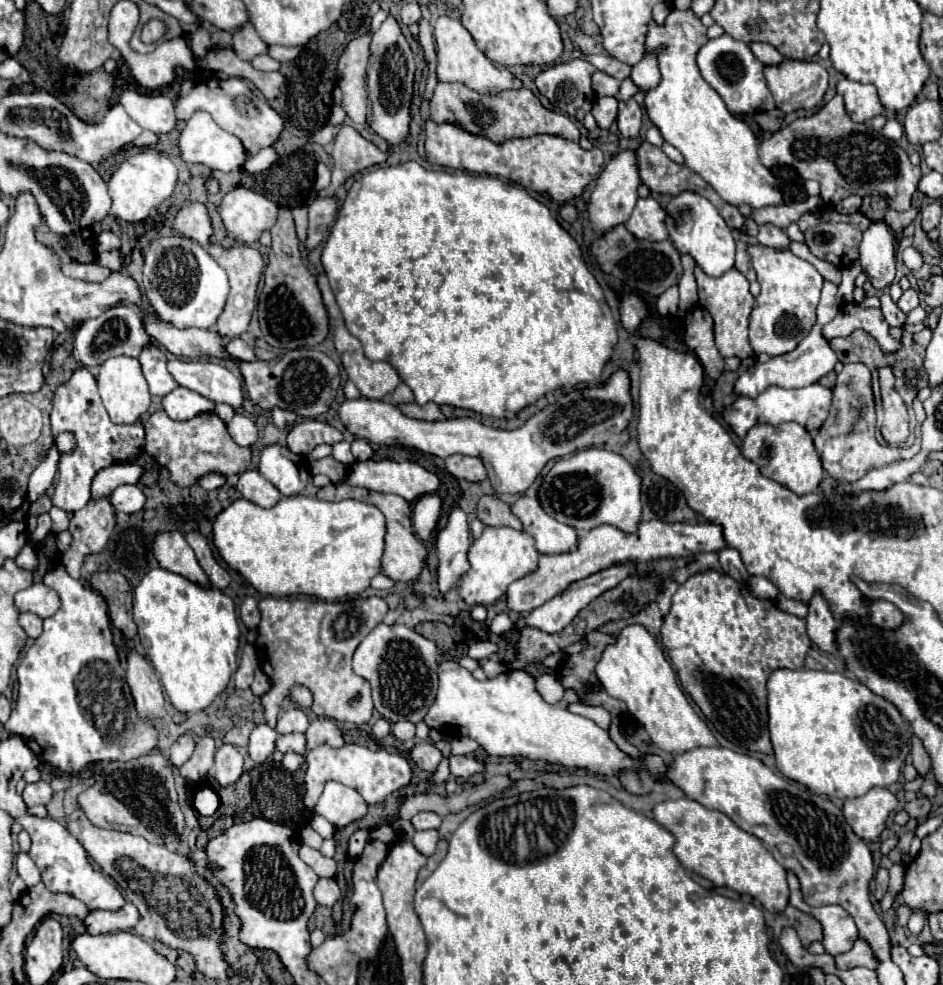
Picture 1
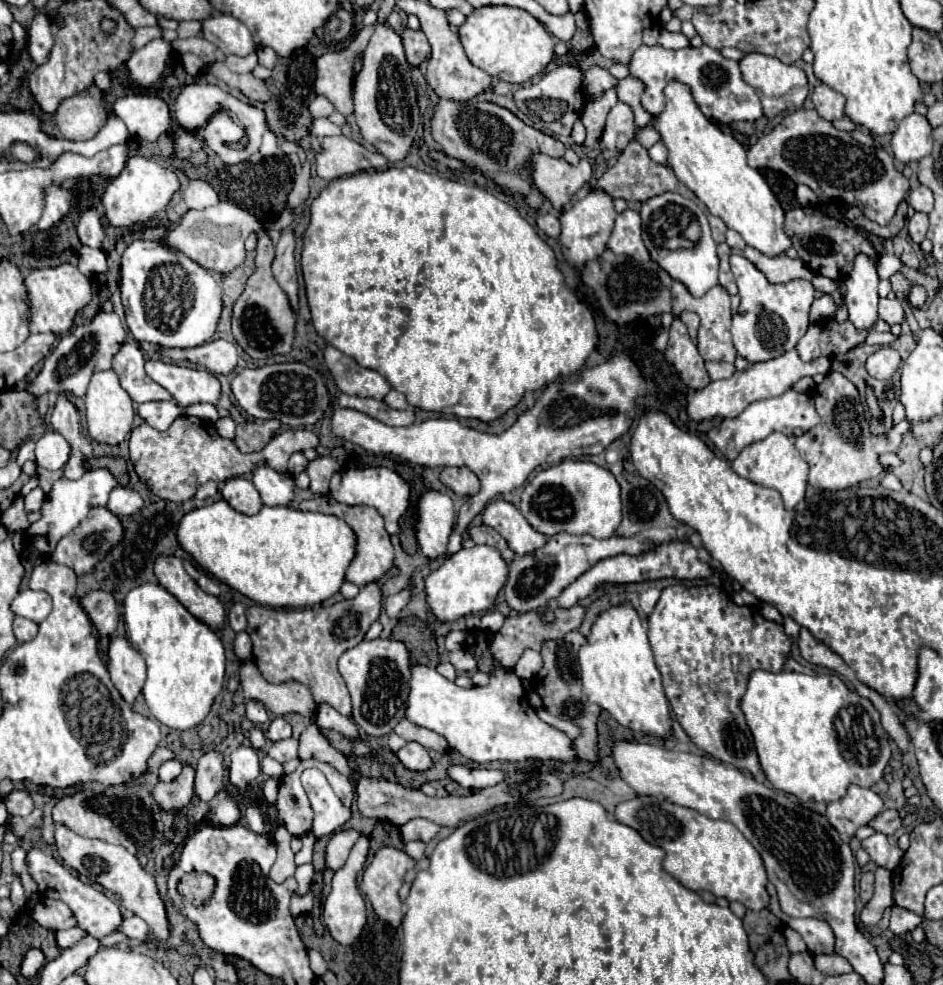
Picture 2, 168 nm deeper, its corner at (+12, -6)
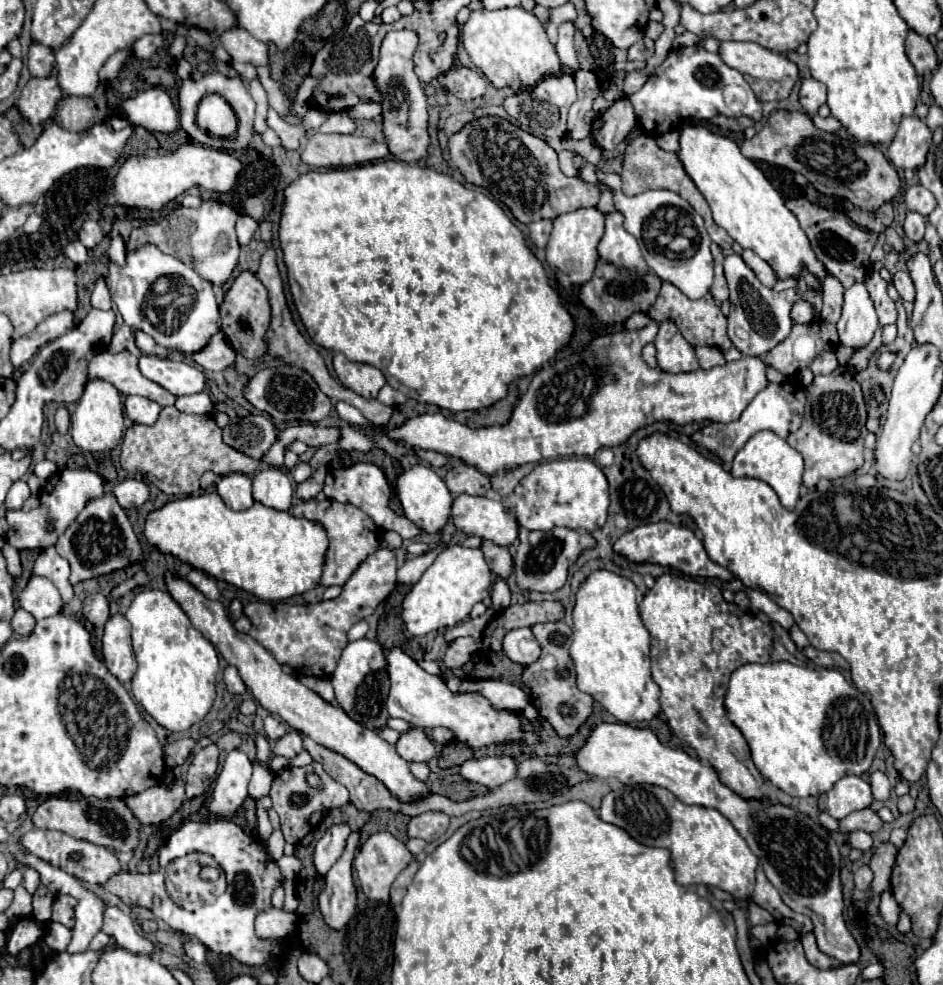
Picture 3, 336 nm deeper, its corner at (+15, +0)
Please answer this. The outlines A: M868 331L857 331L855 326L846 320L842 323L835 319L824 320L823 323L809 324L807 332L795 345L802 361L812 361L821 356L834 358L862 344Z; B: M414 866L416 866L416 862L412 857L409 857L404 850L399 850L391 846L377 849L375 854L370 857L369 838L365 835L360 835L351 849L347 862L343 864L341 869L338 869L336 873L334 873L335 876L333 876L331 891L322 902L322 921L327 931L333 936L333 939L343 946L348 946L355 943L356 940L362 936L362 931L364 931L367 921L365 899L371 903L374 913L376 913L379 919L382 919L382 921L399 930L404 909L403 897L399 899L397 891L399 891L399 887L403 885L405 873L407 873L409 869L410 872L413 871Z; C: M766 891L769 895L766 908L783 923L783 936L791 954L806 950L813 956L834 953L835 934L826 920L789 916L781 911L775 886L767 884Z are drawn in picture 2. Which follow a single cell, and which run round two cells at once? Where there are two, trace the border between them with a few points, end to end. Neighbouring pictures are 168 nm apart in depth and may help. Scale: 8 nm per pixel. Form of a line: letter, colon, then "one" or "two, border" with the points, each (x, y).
A: one
B: two, border (370, 857), (360, 872), (358, 879), (359, 891), (365, 898)
C: two, border (784, 926), (787, 925), (792, 928), (800, 936), (807, 949)

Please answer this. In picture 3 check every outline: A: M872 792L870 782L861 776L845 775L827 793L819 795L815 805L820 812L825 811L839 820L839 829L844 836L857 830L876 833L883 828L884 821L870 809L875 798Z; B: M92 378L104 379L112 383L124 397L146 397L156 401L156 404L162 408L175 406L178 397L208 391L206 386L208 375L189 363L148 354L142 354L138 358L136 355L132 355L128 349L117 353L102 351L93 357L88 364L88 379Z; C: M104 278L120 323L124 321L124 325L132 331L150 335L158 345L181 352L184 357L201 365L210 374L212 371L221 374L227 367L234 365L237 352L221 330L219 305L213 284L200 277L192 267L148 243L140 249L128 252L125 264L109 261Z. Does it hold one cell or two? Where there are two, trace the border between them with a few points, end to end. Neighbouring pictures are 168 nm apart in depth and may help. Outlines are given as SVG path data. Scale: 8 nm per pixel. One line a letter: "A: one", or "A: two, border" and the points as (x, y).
A: two, border (869, 808), (866, 807), (852, 811), (839, 820)
B: two, border (139, 358), (139, 370), (146, 377), (167, 389), (176, 398)
C: two, border (220, 330), (215, 332), (193, 352), (181, 352)

